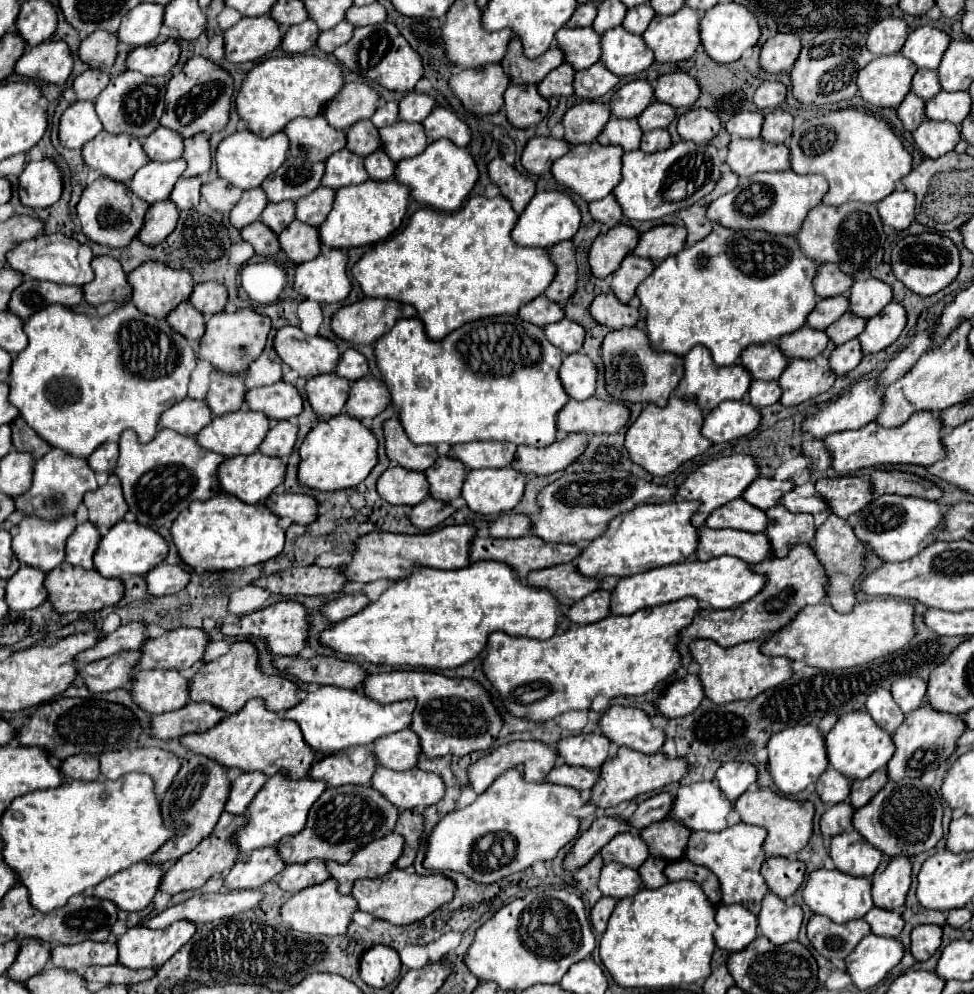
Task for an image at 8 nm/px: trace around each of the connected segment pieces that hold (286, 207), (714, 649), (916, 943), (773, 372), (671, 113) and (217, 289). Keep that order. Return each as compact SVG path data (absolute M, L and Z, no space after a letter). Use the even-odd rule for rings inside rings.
M281 201L281 203L269 203L261 215L261 221L279 235L291 221L295 219L295 203L293 201Z
M697 639L689 643L691 659L699 665L699 679L705 697L713 703L731 703L739 699L753 699L761 691L777 687L791 677L791 661L785 657L767 657L759 651L761 641L747 641L733 647L719 647L715 641Z
M919 925L911 933L911 953L917 961L927 961L941 947L943 929L939 925Z
M761 343L747 347L741 353L741 363L749 369L753 379L773 381L779 379L787 367L787 357L781 353L777 343Z
M653 101L639 117L639 125L643 131L653 131L653 129L665 129L669 127L669 123L675 119L675 107L661 103L661 101Z
M207 281L207 283L199 283L195 285L189 301L205 315L205 317L211 317L219 311L225 309L227 305L227 287L221 285L221 283L215 283L215 281Z

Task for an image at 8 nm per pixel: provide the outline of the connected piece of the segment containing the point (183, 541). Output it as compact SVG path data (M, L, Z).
M219 493L207 501L193 501L171 527L173 541L179 549L179 555L189 567L201 567L201 569L239 569L239 567L249 567L257 563L265 563L273 557L277 557L283 551L285 543L285 529L279 525L279 517L273 515L265 503L249 505L237 499L235 495L225 495Z

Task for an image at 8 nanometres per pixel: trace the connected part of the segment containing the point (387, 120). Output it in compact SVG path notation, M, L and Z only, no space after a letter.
M387 101L381 103L377 113L371 117L375 127L385 127L385 125L393 125L399 119L399 103L397 101Z

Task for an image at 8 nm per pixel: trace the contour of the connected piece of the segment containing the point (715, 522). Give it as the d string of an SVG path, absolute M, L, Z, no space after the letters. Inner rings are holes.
M733 499L725 503L725 507L717 507L713 515L705 521L707 527L711 529L739 529L739 531L749 531L749 533L761 533L767 527L765 511L759 511L751 507L743 499Z

